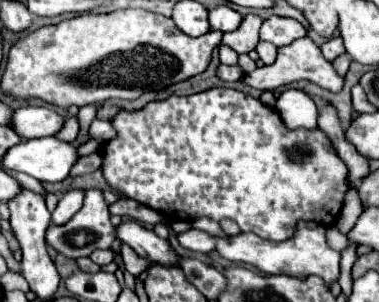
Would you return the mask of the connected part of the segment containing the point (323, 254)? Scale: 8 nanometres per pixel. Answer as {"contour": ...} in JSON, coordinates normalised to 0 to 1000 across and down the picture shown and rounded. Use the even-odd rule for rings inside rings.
{"contour":[[[789,732],[773,785],[763,785],[757,798],[736,798],[736,805],[694,798],[673,772],[631,772],[620,785],[604,785],[604,805],[615,805],[615,825],[620,825],[615,871],[620,864],[657,871],[704,911],[778,911],[778,917],[842,911],[858,937],[873,937],[894,917],[900,844],[858,805],[858,752],[847,738],[831,745],[831,738]]]}

